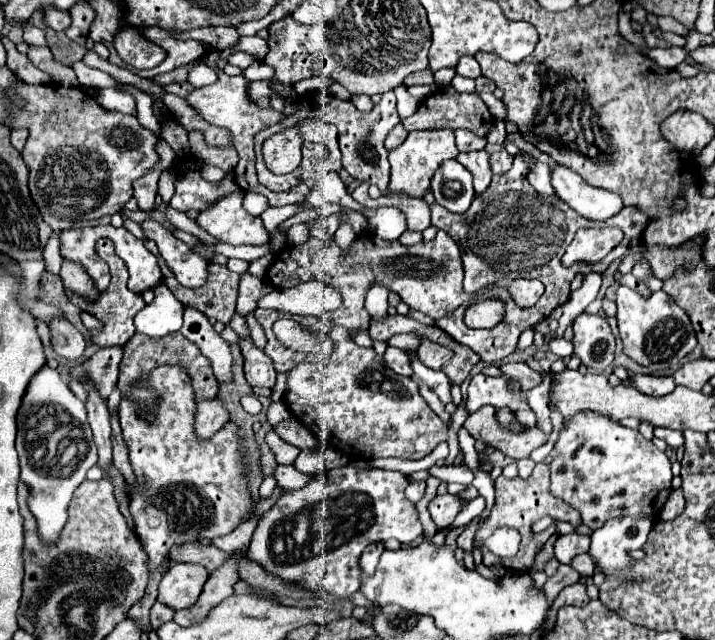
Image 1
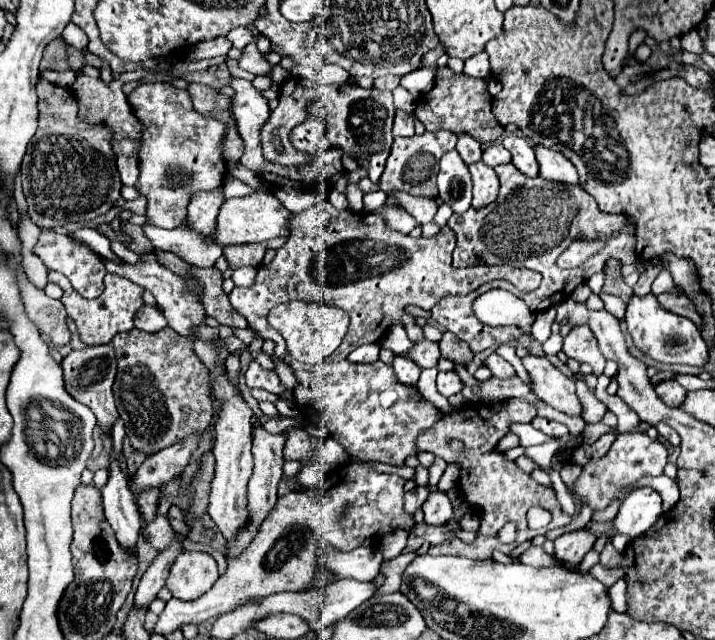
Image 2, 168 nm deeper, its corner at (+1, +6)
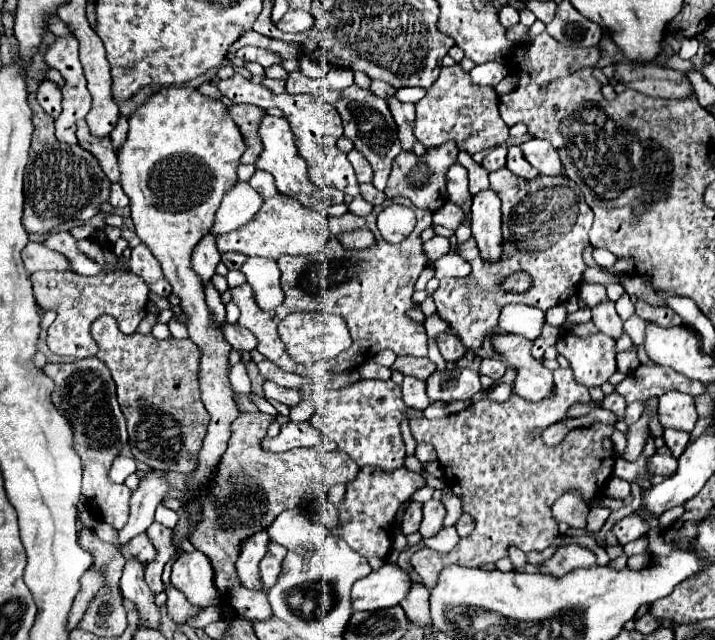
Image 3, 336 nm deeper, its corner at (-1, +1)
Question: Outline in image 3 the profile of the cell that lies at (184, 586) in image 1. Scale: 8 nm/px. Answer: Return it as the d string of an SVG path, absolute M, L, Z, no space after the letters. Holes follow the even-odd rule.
M199 551L179 555L171 571L171 583L183 591L191 605L209 607L221 603L219 591L215 589L213 581L211 561Z

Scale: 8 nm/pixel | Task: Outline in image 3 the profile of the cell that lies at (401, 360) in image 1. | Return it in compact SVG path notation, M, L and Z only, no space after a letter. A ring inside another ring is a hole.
M405 377L401 389L403 389L403 401L407 407L423 411L431 405L431 401L425 393L425 381L419 381L415 377Z

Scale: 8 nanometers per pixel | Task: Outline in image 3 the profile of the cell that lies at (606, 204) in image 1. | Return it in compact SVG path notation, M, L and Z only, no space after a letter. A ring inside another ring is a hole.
M529 139L521 143L523 157L539 169L541 175L563 175L563 165L557 149L543 139Z

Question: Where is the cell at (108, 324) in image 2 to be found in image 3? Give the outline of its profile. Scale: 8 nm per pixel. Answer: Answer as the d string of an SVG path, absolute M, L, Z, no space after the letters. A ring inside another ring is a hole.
M86 238L79 239L77 245L81 252L103 265L103 273L85 277L73 271L65 271L65 273L63 271L39 271L31 275L31 283L33 283L33 295L35 295L37 307L43 311L53 309L57 313L55 321L49 327L49 337L47 337L49 351L55 355L63 355L63 357L67 355L75 359L85 359L97 353L97 345L89 333L89 327L95 321L95 317L109 313L117 319L119 329L125 335L133 335L137 325L145 317L145 307L149 301L147 299L149 287L147 283L143 283L139 275L125 273L123 267L117 265L117 259L119 259L117 255L108 248L101 250L104 244Z

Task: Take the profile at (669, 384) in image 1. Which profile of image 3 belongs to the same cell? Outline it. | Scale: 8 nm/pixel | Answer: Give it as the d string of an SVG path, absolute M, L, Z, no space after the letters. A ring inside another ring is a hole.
M665 393L659 399L659 421L663 427L673 427L691 433L697 423L693 397L683 393Z

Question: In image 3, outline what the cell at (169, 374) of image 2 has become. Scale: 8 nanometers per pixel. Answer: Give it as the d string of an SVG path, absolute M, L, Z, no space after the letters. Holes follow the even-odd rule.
M101 315L91 325L91 335L99 347L97 359L101 359L117 385L117 397L121 411L127 419L127 431L129 431L129 447L135 459L143 461L151 469L159 471L177 471L189 475L197 467L197 455L201 451L207 425L209 425L209 413L201 401L201 389L199 389L199 347L189 339L175 339L169 337L165 341L155 339L153 335L123 335L117 327L115 317Z

